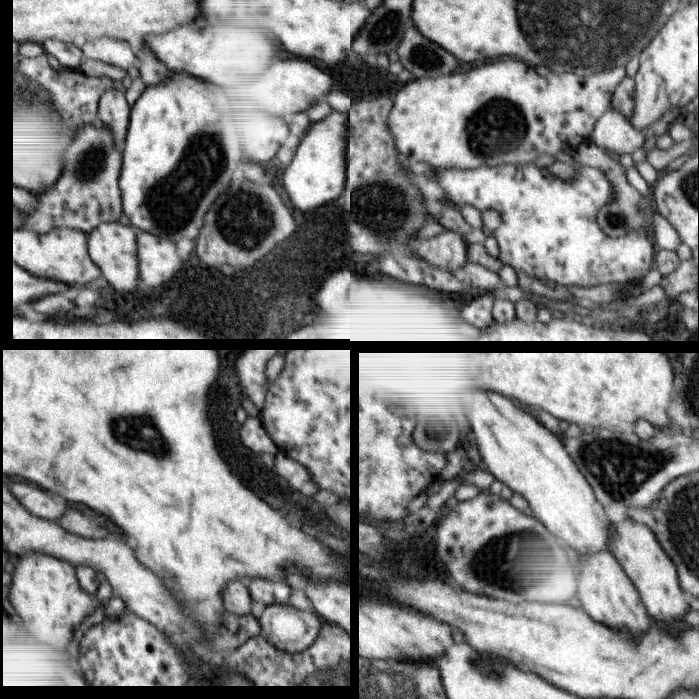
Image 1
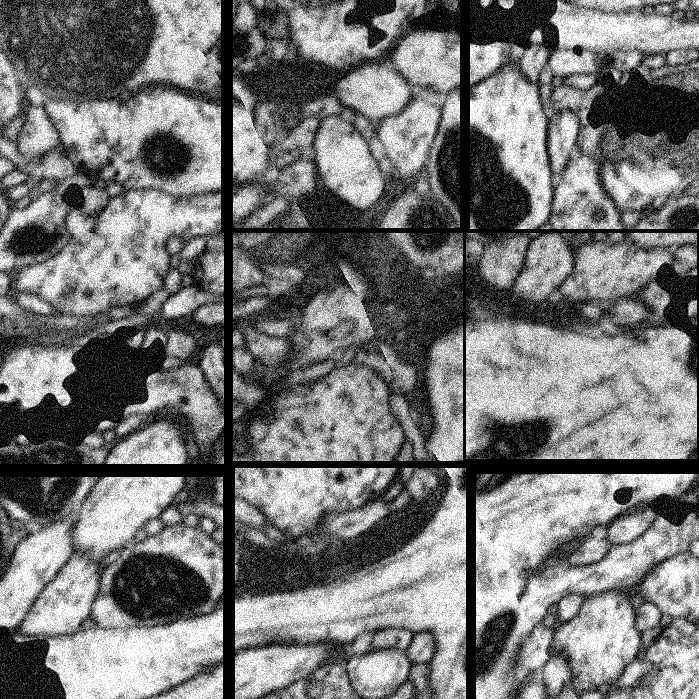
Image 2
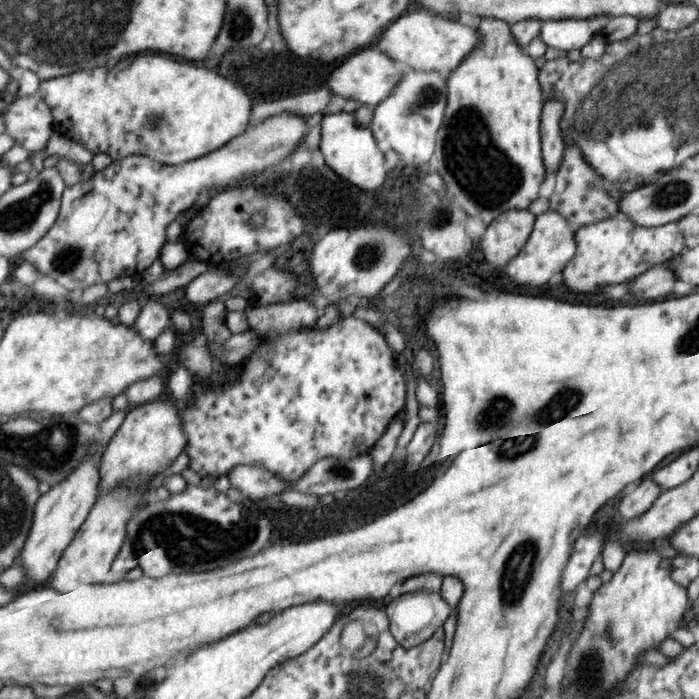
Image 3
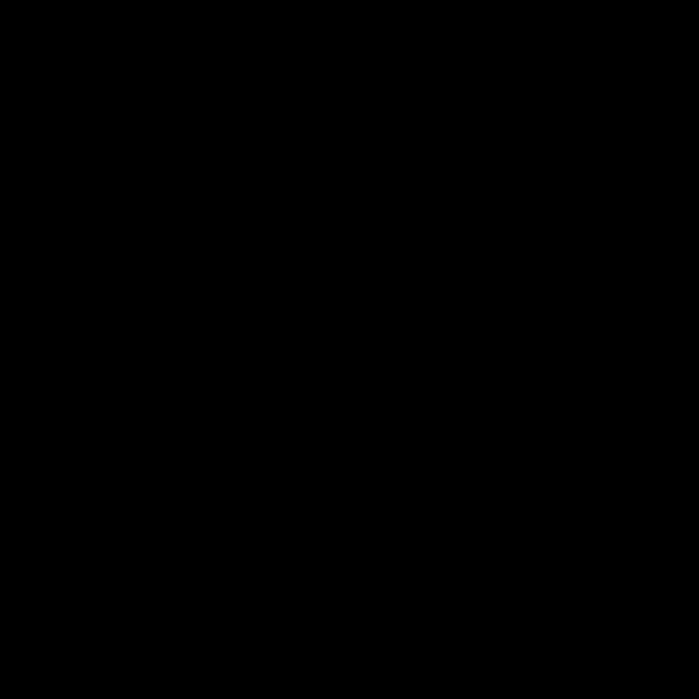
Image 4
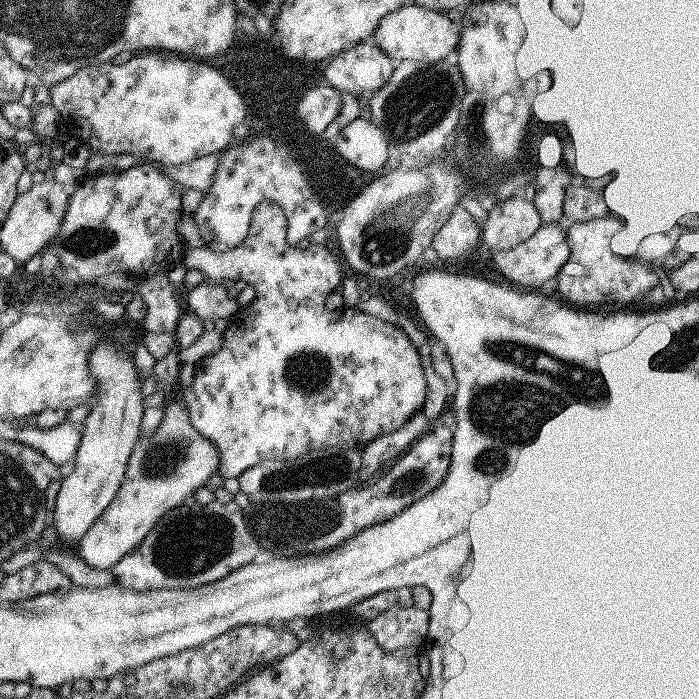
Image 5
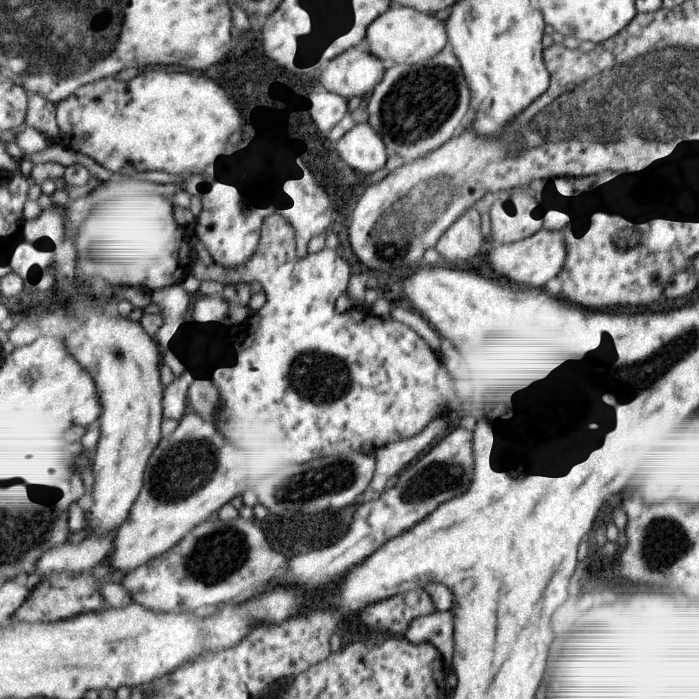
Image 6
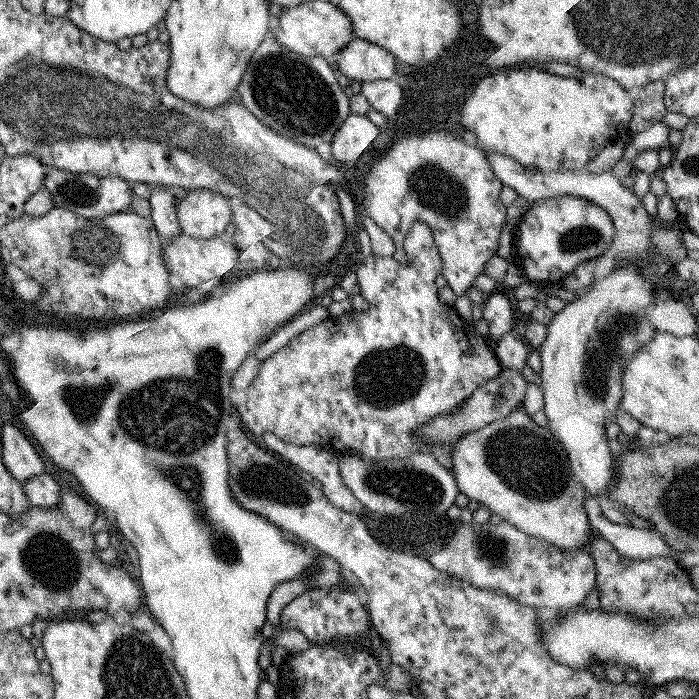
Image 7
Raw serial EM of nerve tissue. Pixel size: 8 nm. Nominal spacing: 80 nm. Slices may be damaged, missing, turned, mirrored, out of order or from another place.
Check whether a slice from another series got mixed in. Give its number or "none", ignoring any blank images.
none

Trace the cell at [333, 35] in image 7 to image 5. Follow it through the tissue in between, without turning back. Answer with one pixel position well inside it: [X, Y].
[415, 33]

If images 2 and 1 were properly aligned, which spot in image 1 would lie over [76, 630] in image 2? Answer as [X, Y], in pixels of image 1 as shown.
[587, 607]

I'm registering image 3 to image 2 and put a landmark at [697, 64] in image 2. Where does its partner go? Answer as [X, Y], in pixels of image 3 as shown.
[688, 31]

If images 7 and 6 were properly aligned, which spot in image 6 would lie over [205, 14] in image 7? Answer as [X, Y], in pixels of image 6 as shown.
[501, 17]

